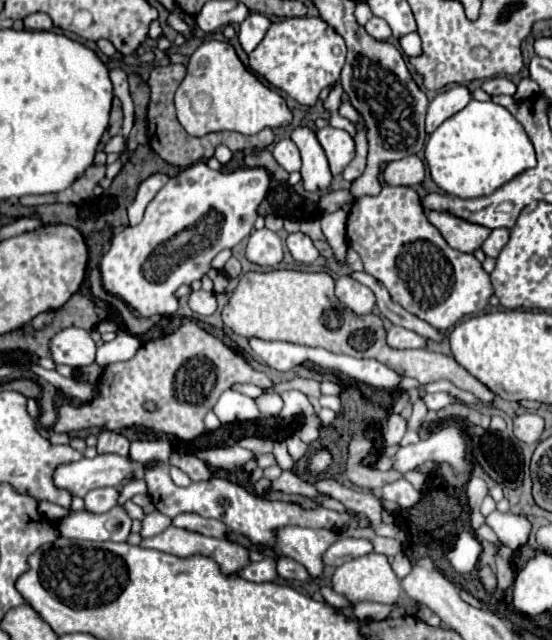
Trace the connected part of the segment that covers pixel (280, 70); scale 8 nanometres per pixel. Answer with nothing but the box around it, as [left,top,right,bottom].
[248,18,346,106]

